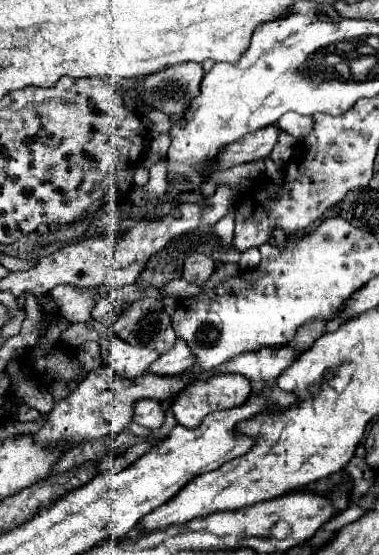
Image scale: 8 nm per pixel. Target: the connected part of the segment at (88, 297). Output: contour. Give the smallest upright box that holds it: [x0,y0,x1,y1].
[49,285,99,323]

